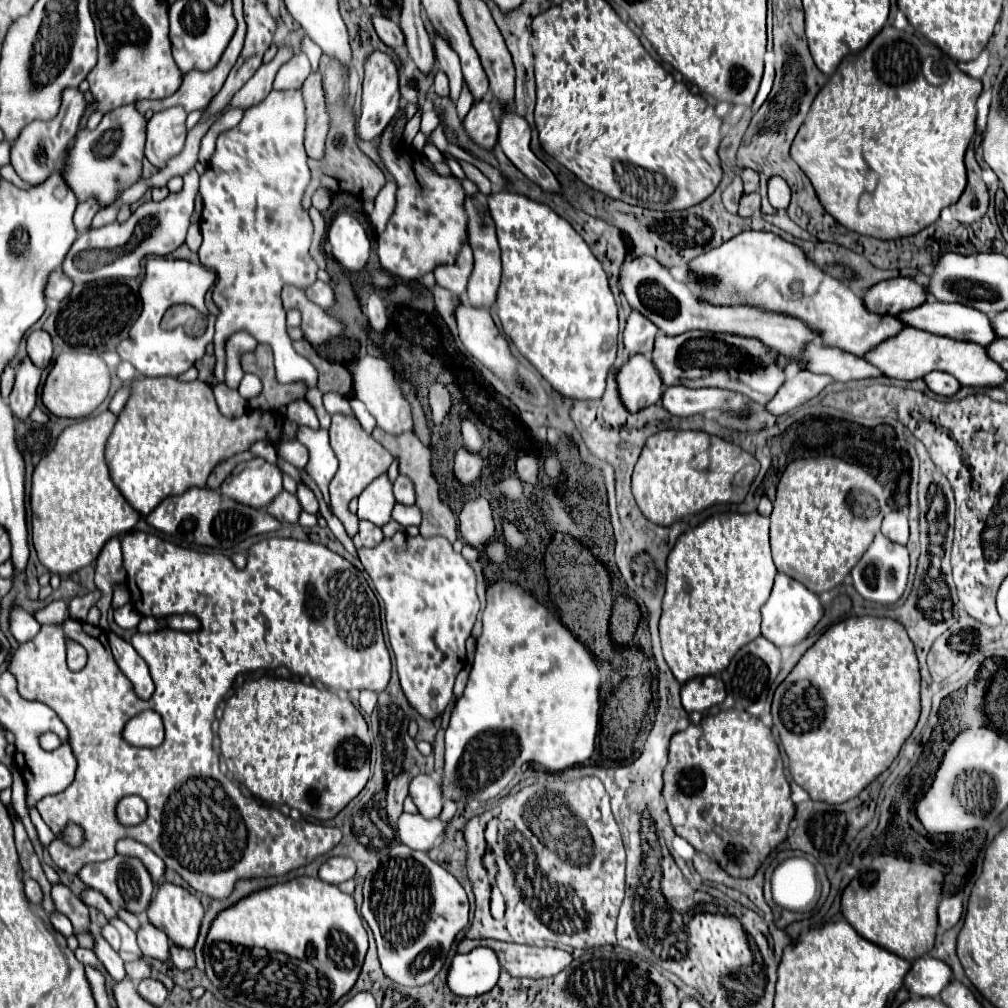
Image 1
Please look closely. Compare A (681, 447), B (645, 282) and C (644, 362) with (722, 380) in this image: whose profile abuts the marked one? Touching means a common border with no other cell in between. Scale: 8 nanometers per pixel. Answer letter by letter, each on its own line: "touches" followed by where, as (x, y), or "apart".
A: apart
B: touches (723, 332)
C: touches (658, 371)

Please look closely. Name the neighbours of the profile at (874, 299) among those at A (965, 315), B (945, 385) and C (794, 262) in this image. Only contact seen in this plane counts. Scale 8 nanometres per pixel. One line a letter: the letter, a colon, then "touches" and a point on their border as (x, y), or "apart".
A: touches (912, 308)
B: apart
C: touches (875, 311)

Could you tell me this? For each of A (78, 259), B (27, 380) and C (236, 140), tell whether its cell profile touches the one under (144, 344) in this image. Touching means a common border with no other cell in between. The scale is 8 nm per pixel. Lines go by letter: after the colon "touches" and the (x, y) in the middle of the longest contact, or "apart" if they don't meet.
A: touches (156, 255)
B: apart
C: touches (211, 270)

